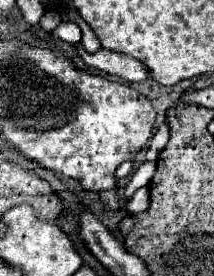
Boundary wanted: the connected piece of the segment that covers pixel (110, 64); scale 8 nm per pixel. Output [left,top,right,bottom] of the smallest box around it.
[77,44,151,82]

